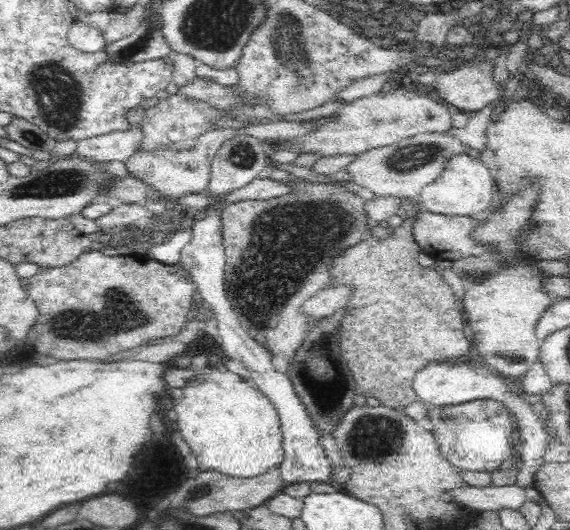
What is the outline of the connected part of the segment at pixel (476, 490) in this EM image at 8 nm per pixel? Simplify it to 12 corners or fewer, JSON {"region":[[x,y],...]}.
{"region":[[513,485],[457,488],[456,499],[479,511],[519,511],[528,500]]}

